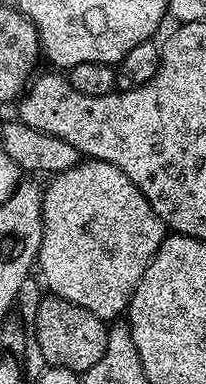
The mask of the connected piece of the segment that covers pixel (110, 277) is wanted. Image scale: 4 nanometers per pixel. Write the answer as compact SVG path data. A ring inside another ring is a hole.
M90 159L78 163L72 169L68 169L64 173L53 176L49 180L50 184L45 184L42 192L42 244L38 250L37 270L42 270L42 279L46 282L46 291L52 295L58 295L64 301L72 301L72 305L80 305L80 309L88 309L88 313L92 313L98 319L103 321L114 321L119 318L118 315L127 310L130 305L130 298L134 296L136 285L140 285L140 277L144 277L144 273L148 269L148 265L154 260L154 254L160 249L163 239L168 234L166 224L160 221L160 217L152 209L152 205L144 197L144 193L140 193L140 189L136 189L136 185L132 185L132 181L124 173L120 173L120 169L116 169L116 165L108 165L99 159Z

